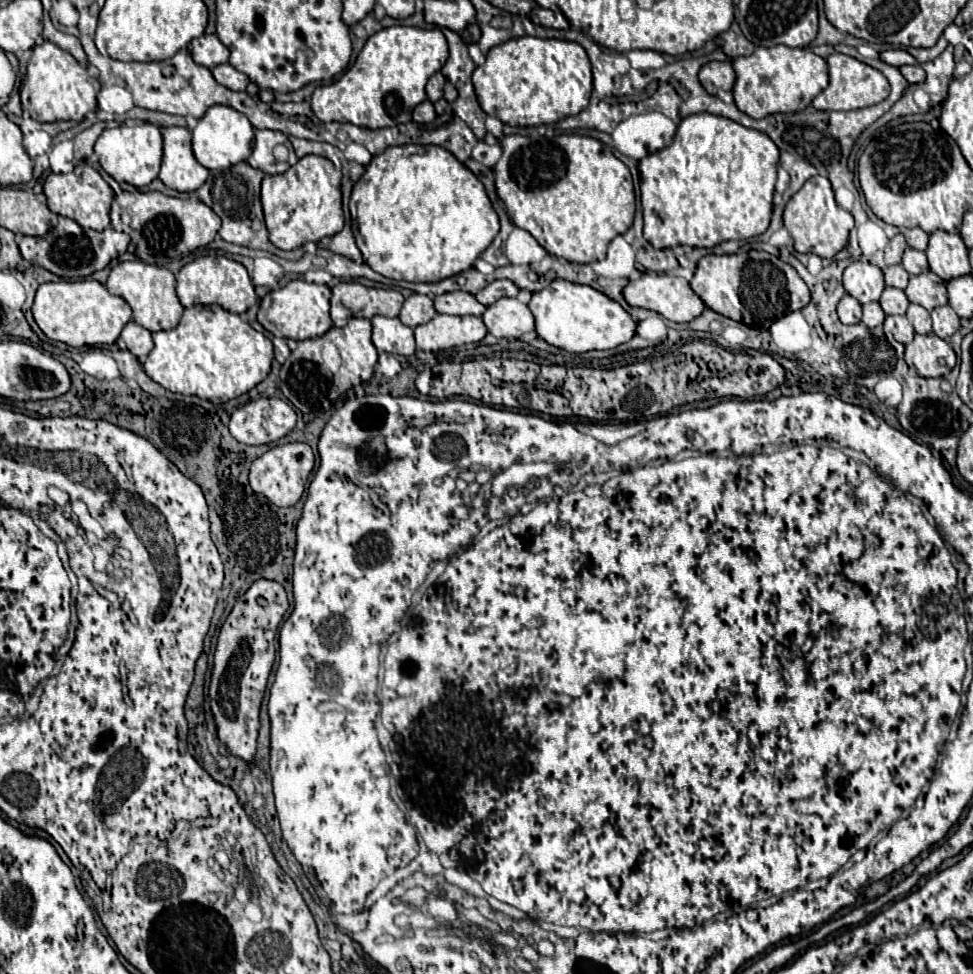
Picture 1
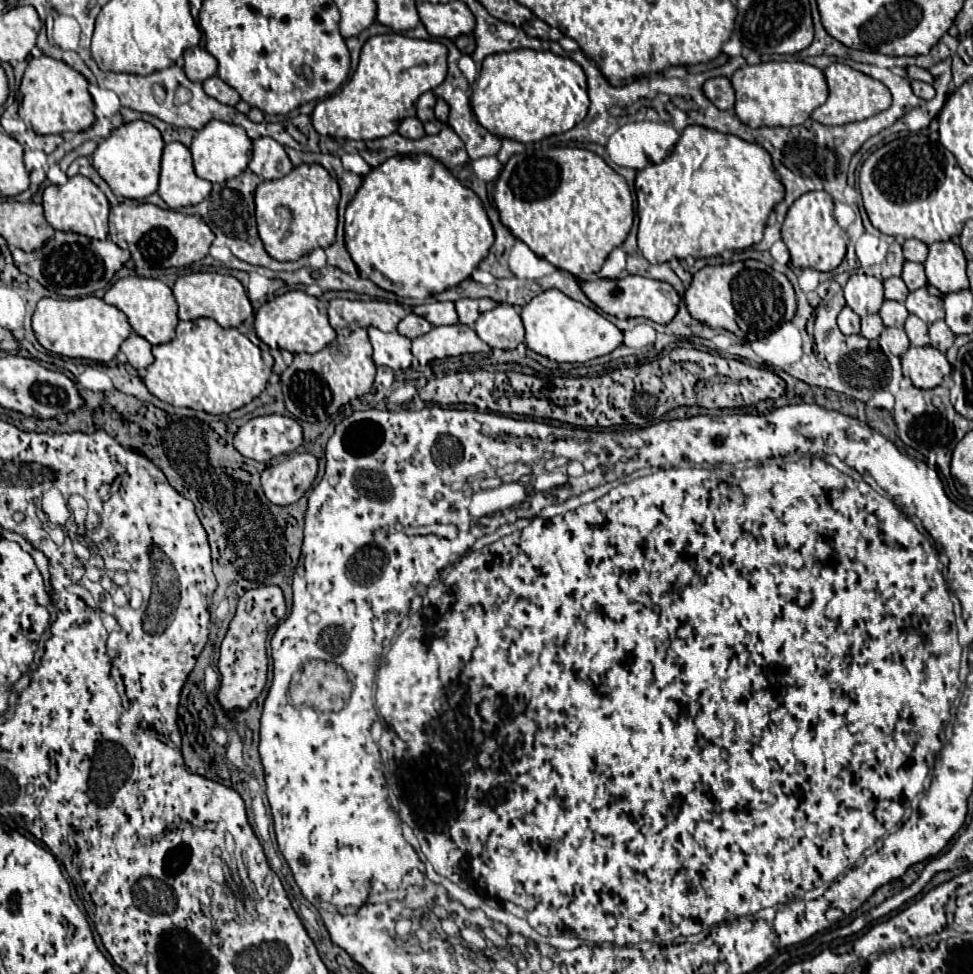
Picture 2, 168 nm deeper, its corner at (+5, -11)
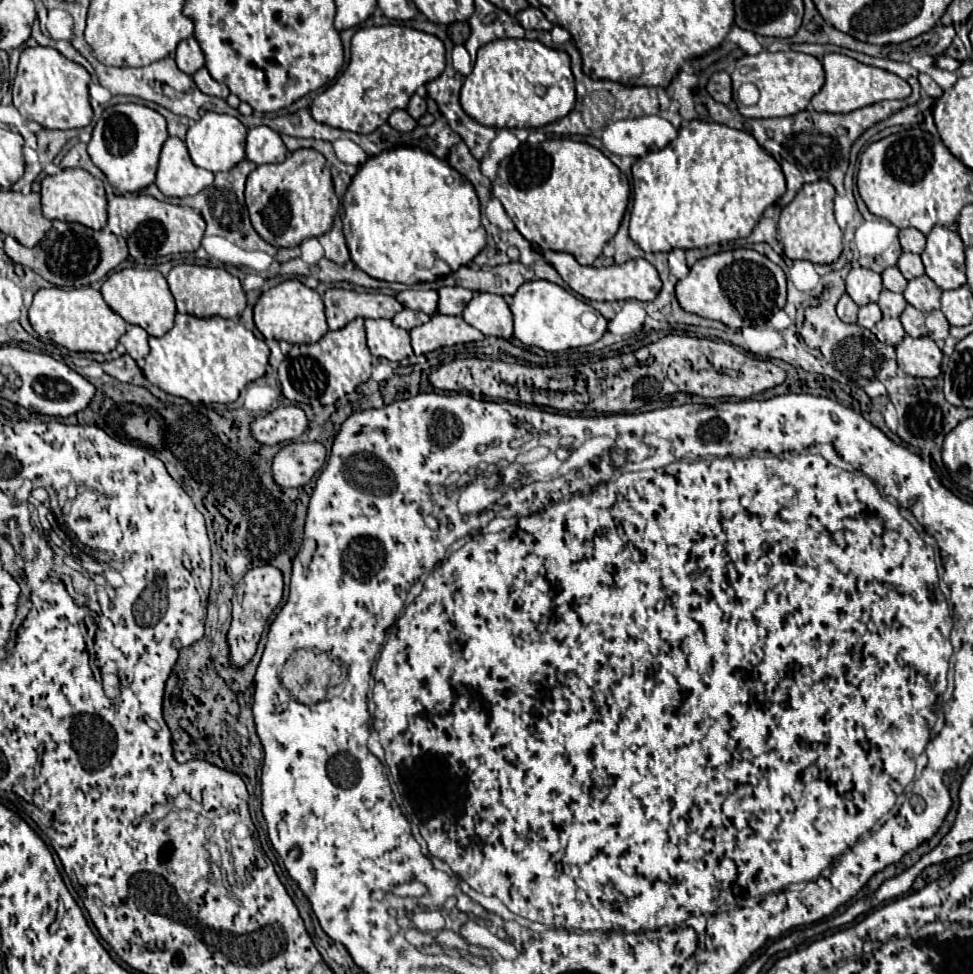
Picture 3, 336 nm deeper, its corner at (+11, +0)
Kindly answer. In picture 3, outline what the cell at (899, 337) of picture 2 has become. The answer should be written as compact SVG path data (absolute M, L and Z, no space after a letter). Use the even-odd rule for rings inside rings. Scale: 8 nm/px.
M885 317L877 327L875 327L877 335L881 337L881 341L885 341L887 345L897 345L903 337L905 337L905 331L901 327L901 321L899 319L891 319L891 317ZM891 339L899 339L899 341L891 341Z

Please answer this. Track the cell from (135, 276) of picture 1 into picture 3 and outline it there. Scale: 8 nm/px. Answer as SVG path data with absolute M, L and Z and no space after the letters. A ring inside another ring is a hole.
M131 267L123 269L123 271L115 271L103 283L101 295L103 295L105 303L117 315L121 315L127 323L143 327L153 337L161 337L173 327L173 321L177 315L175 299L171 297L171 291L167 289L165 277L157 269Z

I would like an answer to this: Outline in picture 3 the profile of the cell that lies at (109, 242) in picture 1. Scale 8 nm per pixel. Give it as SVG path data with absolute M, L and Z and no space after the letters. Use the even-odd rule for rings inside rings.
M52 221L51 231L45 239L33 249L23 247L13 237L5 237L5 253L19 265L31 267L37 275L57 287L87 287L93 281L103 279L111 269L115 269L121 261L127 259L127 243L123 237L117 237L109 231L109 227L101 231L93 231L79 223L63 223Z

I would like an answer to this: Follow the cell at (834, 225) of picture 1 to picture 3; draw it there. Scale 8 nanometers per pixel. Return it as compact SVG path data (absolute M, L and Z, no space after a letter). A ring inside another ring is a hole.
M817 181L803 185L795 199L781 211L779 217L779 239L783 243L783 253L789 259L805 259L817 265L835 263L843 251L843 233L833 217L835 187L829 181Z

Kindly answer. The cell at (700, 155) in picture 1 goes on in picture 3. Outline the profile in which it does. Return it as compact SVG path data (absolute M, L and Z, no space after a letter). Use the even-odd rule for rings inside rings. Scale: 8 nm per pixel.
M687 121L671 145L633 163L629 235L645 253L741 239L783 193L781 165L759 147L751 133L721 123Z

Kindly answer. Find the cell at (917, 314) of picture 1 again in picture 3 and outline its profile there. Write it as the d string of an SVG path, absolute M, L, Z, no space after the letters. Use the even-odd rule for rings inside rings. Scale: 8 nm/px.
M907 305L907 309L901 315L901 323L907 335L911 337L925 337L927 335L927 327L925 327L925 313L917 311L915 307Z

